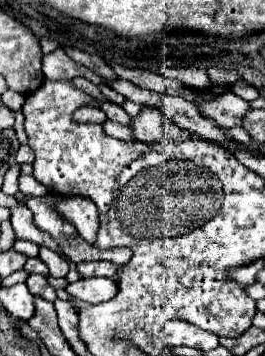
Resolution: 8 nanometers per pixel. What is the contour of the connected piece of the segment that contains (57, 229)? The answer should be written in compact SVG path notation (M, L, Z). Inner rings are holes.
M16 194L16 198L20 202L24 202L32 214L34 214L34 224L48 232L54 242L62 248L64 256L74 262L74 264L80 264L80 262L98 262L101 260L111 261L118 265L124 265L130 260L129 248L111 248L106 250L98 250L94 248L92 244L88 244L86 240L82 240L78 236L78 232L74 230L74 226L64 220L54 208L52 208L52 202L54 202L54 196L44 196L44 198L26 198L24 194Z

